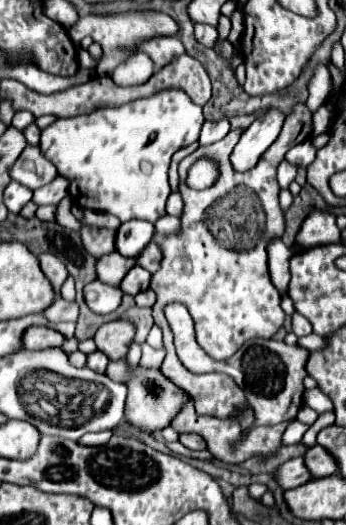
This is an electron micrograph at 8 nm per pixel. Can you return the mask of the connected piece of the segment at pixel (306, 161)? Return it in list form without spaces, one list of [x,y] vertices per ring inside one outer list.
[[[305,141],[305,143],[299,143],[297,147],[289,149],[289,153],[285,155],[285,159],[297,167],[309,167],[313,163],[317,155],[317,149],[313,147],[311,141]]]

